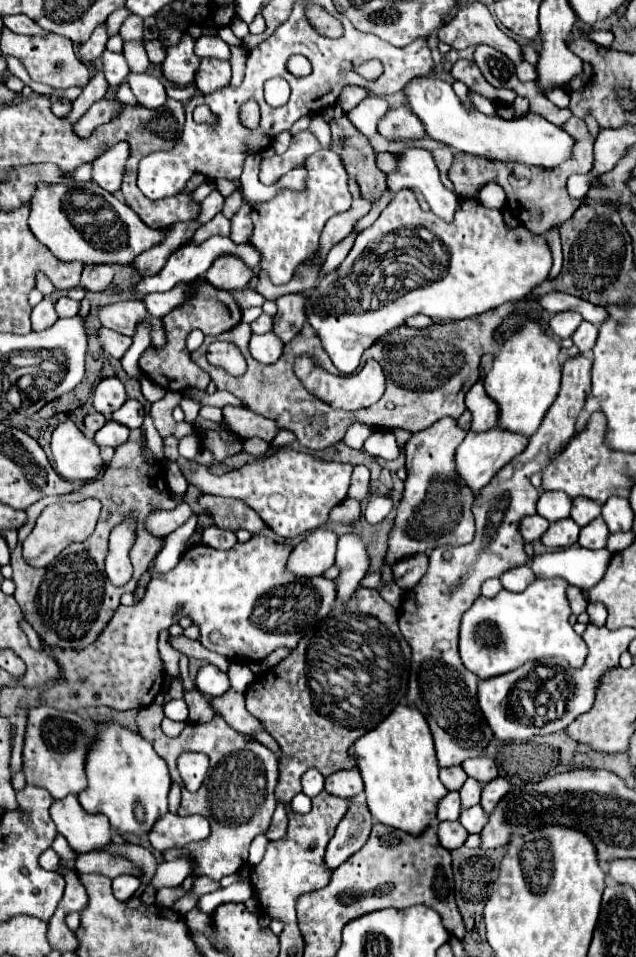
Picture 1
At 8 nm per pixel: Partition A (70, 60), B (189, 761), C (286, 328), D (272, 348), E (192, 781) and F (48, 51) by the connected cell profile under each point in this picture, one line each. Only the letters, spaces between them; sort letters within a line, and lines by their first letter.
A F
B E
C
D

